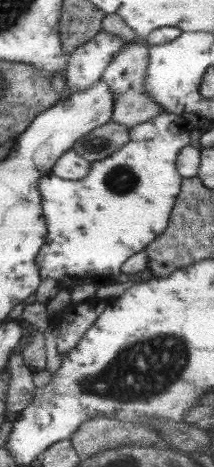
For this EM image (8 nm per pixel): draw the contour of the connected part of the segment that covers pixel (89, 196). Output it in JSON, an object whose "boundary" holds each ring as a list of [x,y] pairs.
{"boundary":[[[160,111],[160,114],[152,117],[152,120],[148,120],[148,123],[136,124],[136,126],[129,129],[129,139],[126,144],[117,148],[116,152],[113,152],[110,156],[103,158],[102,160],[90,162],[90,170],[87,175],[78,181],[64,180],[59,176],[54,176],[51,172],[48,176],[40,179],[40,192],[43,196],[43,209],[44,214],[47,216],[48,238],[47,243],[40,249],[38,256],[39,269],[43,278],[52,278],[56,281],[57,286],[60,289],[71,290],[74,286],[79,284],[94,284],[94,286],[108,286],[109,284],[120,282],[122,278],[122,272],[120,272],[120,265],[122,265],[132,254],[144,251],[145,246],[150,244],[165,228],[168,224],[168,219],[171,213],[172,205],[175,201],[175,196],[179,191],[181,183],[181,176],[175,169],[175,158],[178,151],[183,146],[189,144],[189,132],[192,130],[192,126],[188,125],[186,121],[177,115]]]}

